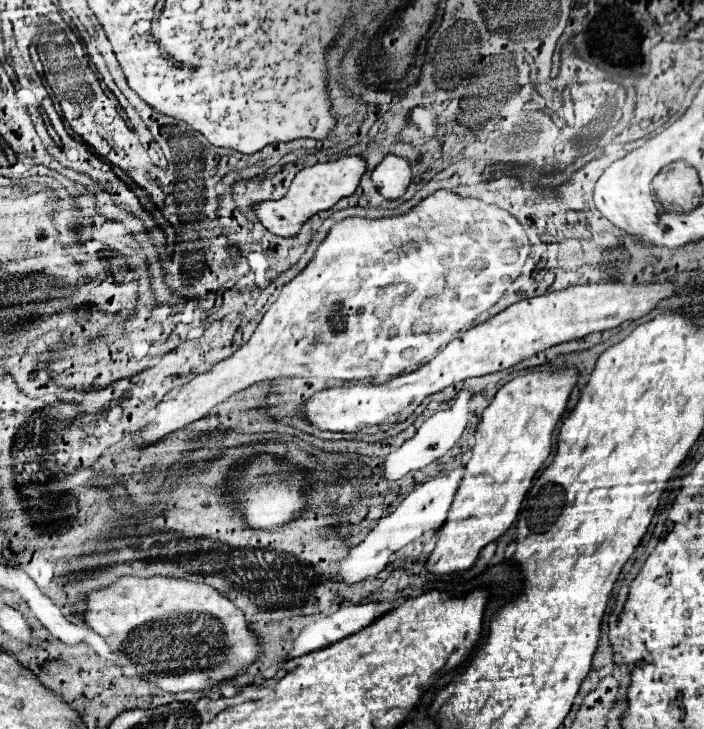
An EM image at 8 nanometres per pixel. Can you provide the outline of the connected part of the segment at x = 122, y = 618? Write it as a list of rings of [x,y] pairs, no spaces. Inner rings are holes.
[[[164,576],[120,578],[114,586],[90,594],[86,624],[110,644],[122,666],[134,668],[140,676],[172,694],[204,692],[208,686],[214,686],[214,682],[230,678],[250,666],[260,652],[260,642],[256,634],[248,630],[244,614],[214,588],[190,580]]]

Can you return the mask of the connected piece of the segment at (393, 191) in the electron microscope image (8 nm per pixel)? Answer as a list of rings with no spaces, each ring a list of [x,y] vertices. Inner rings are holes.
[[[392,154],[386,156],[382,164],[376,166],[376,170],[372,172],[372,182],[386,200],[402,198],[402,194],[412,182],[412,170],[408,160]]]

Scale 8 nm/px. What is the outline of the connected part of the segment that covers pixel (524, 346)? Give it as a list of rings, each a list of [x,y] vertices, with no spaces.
[[[664,280],[654,284],[622,284],[622,282],[578,284],[558,292],[528,298],[508,306],[494,318],[466,330],[464,334],[454,338],[438,356],[434,356],[418,370],[410,374],[400,374],[384,384],[358,384],[316,392],[302,404],[300,414],[304,420],[308,420],[320,430],[364,432],[364,434],[386,432],[394,424],[404,422],[424,398],[440,392],[442,388],[454,382],[506,370],[556,344],[574,338],[584,338],[592,332],[618,328],[624,322],[646,316],[658,306],[660,300],[670,298],[674,294],[676,284],[672,280]]]

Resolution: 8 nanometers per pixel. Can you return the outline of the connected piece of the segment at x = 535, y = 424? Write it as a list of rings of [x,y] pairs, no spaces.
[[[574,368],[560,372],[526,372],[506,382],[496,392],[476,428],[472,456],[466,464],[448,518],[438,530],[436,548],[426,560],[428,572],[444,576],[470,570],[480,550],[496,542],[514,524],[536,472],[550,456],[552,430],[566,410],[576,380],[578,372]]]

